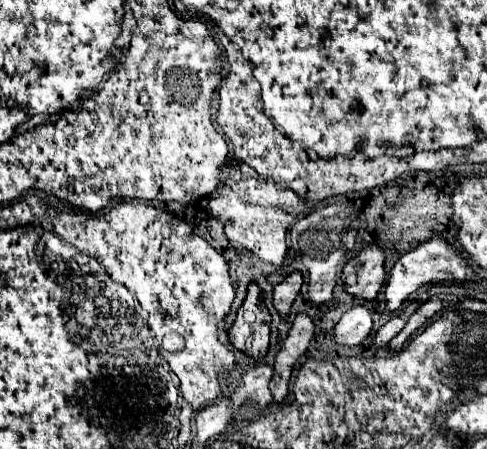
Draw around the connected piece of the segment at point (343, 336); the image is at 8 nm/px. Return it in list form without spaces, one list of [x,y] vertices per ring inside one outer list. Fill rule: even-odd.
[[[354,306],[348,310],[334,328],[334,340],[340,346],[358,346],[372,332],[372,316],[366,306]]]

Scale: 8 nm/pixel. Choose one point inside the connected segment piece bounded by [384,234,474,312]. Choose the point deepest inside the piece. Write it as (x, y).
(435, 260)

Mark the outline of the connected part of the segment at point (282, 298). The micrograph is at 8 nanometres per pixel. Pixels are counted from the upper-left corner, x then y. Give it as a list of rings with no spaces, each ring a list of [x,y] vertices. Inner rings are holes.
[[[292,272],[280,284],[276,284],[276,288],[274,288],[274,306],[284,318],[290,312],[290,306],[292,306],[294,298],[298,296],[300,286],[302,286],[302,274],[300,272]]]

